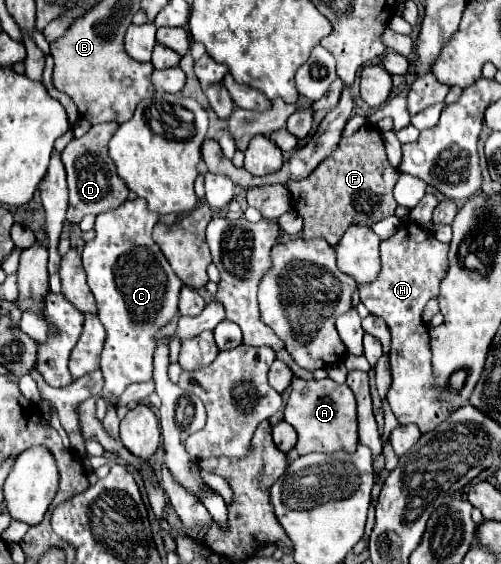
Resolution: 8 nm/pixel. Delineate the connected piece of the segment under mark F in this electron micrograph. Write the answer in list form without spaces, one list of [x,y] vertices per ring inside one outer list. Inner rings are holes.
[[[362,127],[352,137],[342,137],[338,149],[320,161],[320,165],[300,181],[288,181],[284,187],[292,195],[294,211],[304,219],[302,239],[322,237],[336,247],[350,225],[374,225],[394,215],[396,201],[392,189],[400,173],[390,165],[384,141],[376,127]]]

